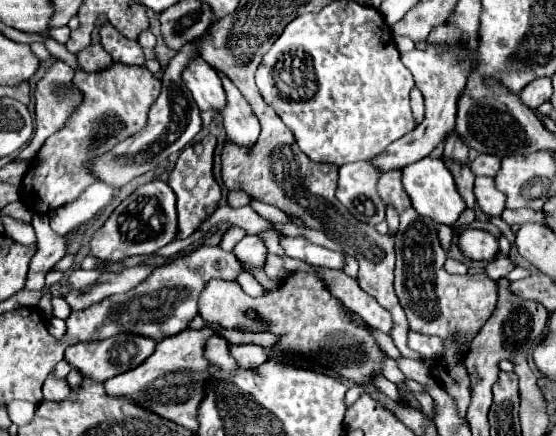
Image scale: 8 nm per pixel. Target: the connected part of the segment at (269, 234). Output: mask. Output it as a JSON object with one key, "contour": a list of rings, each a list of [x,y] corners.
{"contour":[[[261,231],[259,237],[265,241],[265,245],[267,245],[267,249],[269,249],[271,253],[275,253],[275,255],[283,255],[283,253],[279,251],[279,237],[277,237],[275,231]]]}

